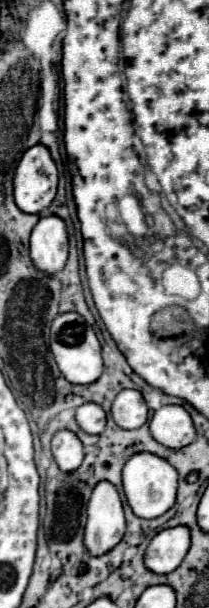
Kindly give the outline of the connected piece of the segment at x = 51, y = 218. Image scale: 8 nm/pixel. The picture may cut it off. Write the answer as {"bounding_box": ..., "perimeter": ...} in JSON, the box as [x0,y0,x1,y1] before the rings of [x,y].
{"bounding_box":[31,213,69,275],"perimeter":[[[53,213],[41,215],[31,233],[31,259],[37,269],[55,275],[67,261],[69,235],[65,221]]]}

